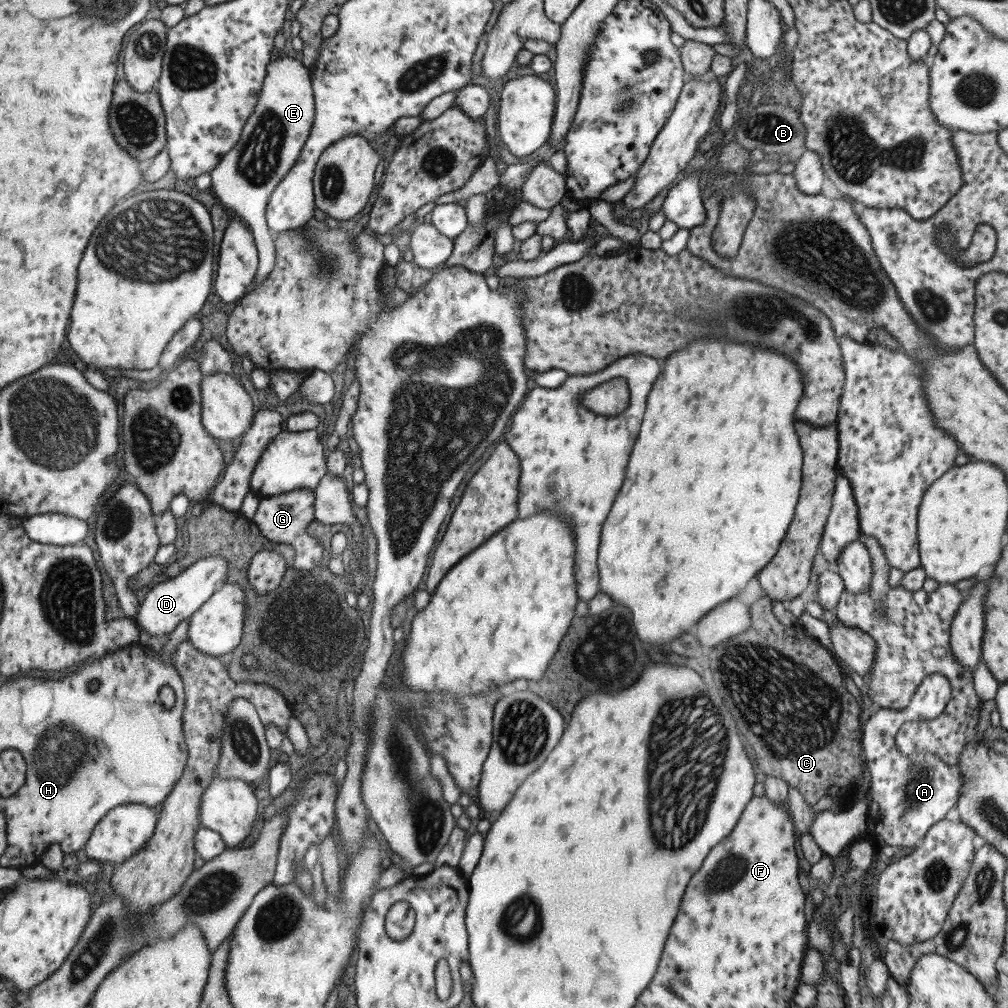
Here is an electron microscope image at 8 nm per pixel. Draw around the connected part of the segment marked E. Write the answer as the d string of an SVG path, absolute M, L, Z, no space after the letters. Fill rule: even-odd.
M281 55L268 64L256 108L248 116L240 140L212 170L211 187L220 199L220 204L236 210L254 236L259 254L258 272L253 283L255 285L268 279L276 261L274 233L268 229L266 220L270 196L296 164L305 140L310 136L314 116L315 98L310 68L290 56Z

